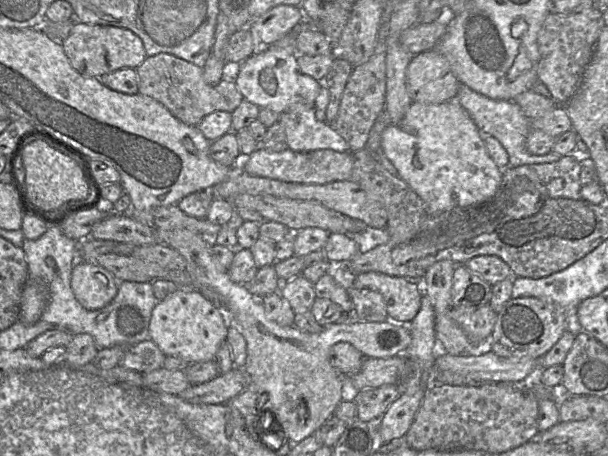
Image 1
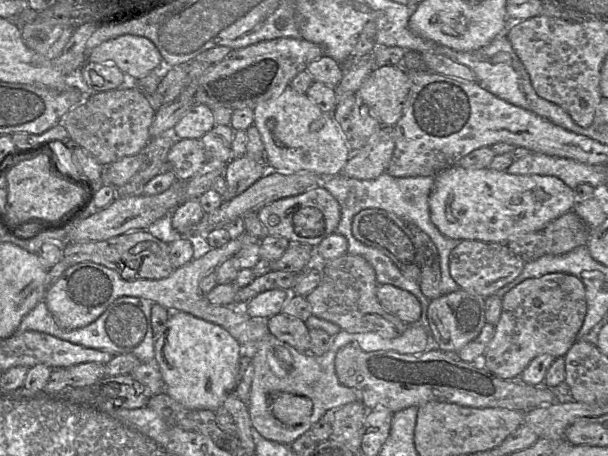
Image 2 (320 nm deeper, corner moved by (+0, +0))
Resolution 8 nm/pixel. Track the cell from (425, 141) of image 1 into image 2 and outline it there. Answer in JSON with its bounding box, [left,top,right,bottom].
[429,166,577,243]

